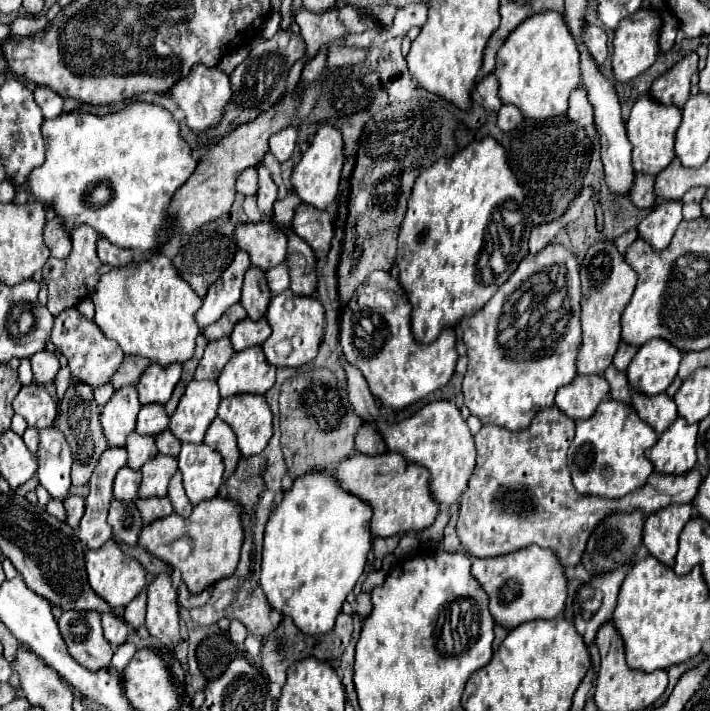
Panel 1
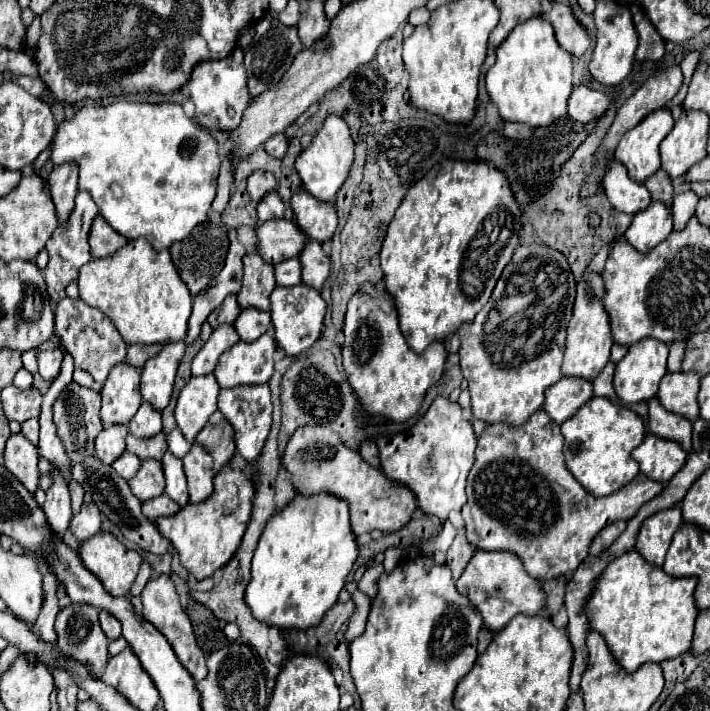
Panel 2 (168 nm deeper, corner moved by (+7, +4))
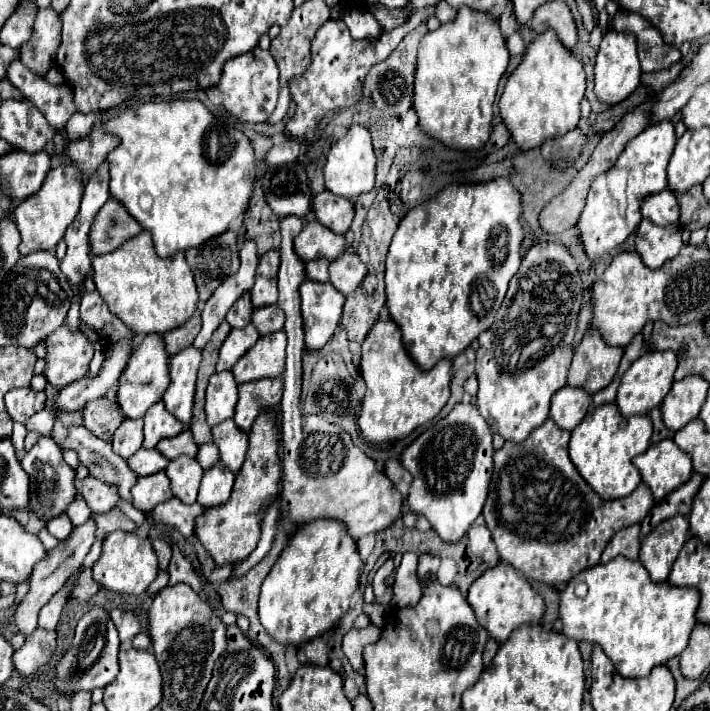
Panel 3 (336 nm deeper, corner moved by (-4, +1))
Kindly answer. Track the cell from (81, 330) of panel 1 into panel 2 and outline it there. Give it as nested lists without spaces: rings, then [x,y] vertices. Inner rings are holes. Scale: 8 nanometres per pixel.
[[[63,298],[55,306],[55,330],[61,338],[63,346],[73,354],[75,366],[83,368],[93,376],[95,382],[103,384],[109,370],[125,360],[127,354],[127,342],[121,338],[113,322],[97,308],[87,306],[81,298]]]

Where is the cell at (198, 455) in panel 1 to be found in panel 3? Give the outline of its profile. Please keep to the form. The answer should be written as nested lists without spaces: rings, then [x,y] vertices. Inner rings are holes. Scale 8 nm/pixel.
[[[212,465],[210,469],[204,471],[200,493],[198,493],[198,503],[204,507],[214,507],[224,501],[228,501],[230,491],[232,491],[234,475],[226,465]]]

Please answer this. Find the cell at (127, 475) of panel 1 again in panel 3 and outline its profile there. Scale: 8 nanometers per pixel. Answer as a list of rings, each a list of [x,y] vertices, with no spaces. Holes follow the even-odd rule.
[[[140,449],[136,455],[132,455],[128,459],[128,467],[138,475],[138,477],[144,477],[144,475],[152,475],[160,469],[166,469],[168,465],[168,459],[162,457],[156,449]]]

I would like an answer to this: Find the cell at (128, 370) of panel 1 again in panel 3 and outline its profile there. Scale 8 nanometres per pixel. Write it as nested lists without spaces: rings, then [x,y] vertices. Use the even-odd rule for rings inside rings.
[[[196,311],[196,317],[192,317],[192,321],[188,321],[188,325],[184,325],[184,329],[174,329],[172,333],[164,333],[162,341],[164,341],[166,353],[172,357],[172,355],[180,353],[182,349],[190,347],[198,331],[200,331],[200,315]]]

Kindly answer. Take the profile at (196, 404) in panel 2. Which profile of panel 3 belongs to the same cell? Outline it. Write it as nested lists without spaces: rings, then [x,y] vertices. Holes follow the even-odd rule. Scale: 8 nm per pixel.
[[[230,371],[214,373],[206,389],[206,405],[204,405],[206,423],[214,427],[224,419],[230,419],[234,415],[236,399],[238,399],[238,385],[234,381],[234,375]]]

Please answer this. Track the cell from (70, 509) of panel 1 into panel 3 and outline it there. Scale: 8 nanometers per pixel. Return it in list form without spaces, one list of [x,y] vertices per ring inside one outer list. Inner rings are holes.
[[[86,477],[80,483],[80,493],[86,499],[92,513],[106,513],[118,501],[116,489],[112,489],[112,485],[104,485],[102,481],[96,481],[94,477]]]

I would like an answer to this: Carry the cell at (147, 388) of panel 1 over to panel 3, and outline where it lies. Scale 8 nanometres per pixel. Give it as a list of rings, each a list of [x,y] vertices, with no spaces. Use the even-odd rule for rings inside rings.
[[[196,347],[182,349],[168,363],[170,385],[164,391],[162,401],[164,401],[166,409],[176,419],[180,419],[182,423],[188,423],[190,417],[192,417],[192,403],[194,403],[198,365],[200,365],[200,351]]]

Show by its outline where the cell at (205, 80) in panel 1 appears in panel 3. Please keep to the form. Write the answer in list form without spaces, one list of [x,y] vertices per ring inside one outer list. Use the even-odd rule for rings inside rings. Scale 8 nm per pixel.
[[[254,47],[252,51],[234,57],[232,61],[228,61],[224,65],[222,77],[216,85],[222,95],[224,95],[224,109],[246,123],[262,123],[268,119],[268,115],[274,111],[276,107],[276,99],[278,99],[278,67],[276,61],[272,59],[270,51],[262,51],[260,47]]]

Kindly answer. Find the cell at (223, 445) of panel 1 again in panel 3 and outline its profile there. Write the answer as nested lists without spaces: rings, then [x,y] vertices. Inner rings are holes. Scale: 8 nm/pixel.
[[[226,419],[220,425],[212,427],[212,439],[220,451],[220,461],[232,473],[238,473],[242,463],[244,463],[244,455],[246,455],[246,447],[248,447],[248,435],[240,427],[236,427],[236,423],[232,419]]]

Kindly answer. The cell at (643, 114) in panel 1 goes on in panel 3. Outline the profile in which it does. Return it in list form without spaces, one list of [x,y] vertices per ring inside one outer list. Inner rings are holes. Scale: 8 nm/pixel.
[[[664,119],[660,123],[648,125],[638,137],[634,137],[614,163],[614,167],[592,183],[592,193],[588,193],[586,207],[578,221],[578,237],[584,243],[584,249],[590,259],[596,259],[620,243],[638,227],[640,199],[652,193],[660,193],[666,183],[666,165],[676,145],[676,133],[672,121]],[[608,181],[608,183],[606,183]]]

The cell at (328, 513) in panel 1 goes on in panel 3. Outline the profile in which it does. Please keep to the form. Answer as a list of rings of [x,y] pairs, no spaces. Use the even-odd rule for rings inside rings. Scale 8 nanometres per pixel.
[[[332,519],[300,525],[262,583],[258,599],[260,623],[284,645],[302,645],[330,631],[350,607],[350,599],[360,585],[360,569],[358,545],[348,535],[346,525]]]

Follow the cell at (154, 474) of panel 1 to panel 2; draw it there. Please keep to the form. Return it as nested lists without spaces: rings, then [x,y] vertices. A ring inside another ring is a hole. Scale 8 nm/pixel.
[[[145,460],[139,468],[139,472],[129,480],[129,486],[133,494],[139,500],[151,500],[163,494],[165,488],[165,476],[163,476],[163,466],[159,460]]]

